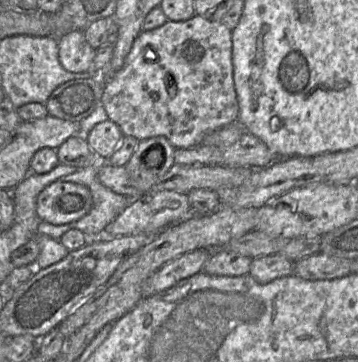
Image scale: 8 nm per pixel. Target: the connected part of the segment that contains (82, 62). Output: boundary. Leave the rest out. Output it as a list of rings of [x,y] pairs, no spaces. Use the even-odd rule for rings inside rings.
[[[83,30],[70,32],[58,39],[59,61],[69,72],[91,74],[95,52]]]

